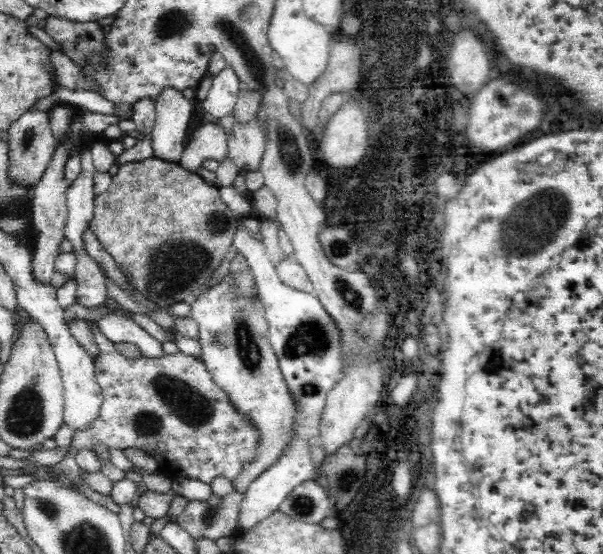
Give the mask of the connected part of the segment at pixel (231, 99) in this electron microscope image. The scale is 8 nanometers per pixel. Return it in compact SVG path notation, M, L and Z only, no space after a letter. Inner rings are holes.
M227 65L218 75L214 76L210 91L206 98L200 101L200 108L204 113L210 113L216 120L230 115L234 111L241 87L242 84L236 73L232 67Z

